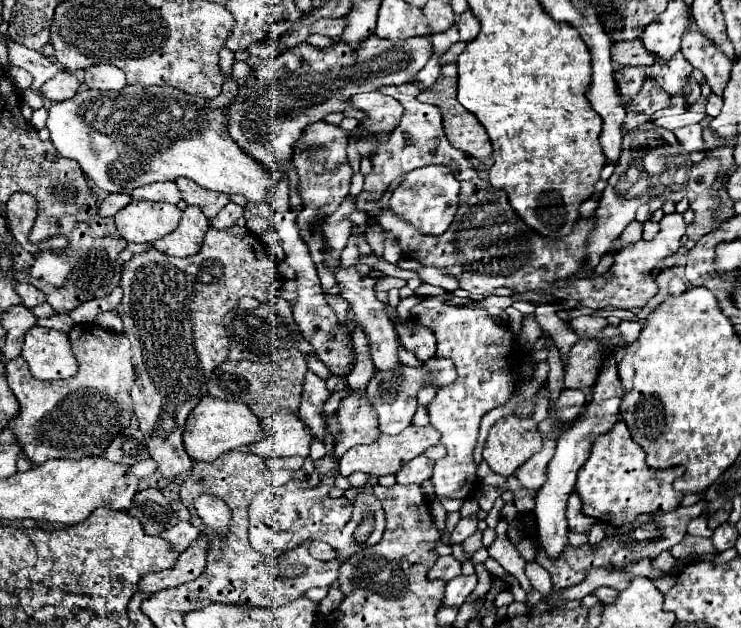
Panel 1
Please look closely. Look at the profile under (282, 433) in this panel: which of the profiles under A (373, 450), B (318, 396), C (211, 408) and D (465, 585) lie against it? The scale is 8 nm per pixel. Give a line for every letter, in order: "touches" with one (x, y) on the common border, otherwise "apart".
A: apart
B: touches (305, 425)
C: touches (260, 438)
D: apart

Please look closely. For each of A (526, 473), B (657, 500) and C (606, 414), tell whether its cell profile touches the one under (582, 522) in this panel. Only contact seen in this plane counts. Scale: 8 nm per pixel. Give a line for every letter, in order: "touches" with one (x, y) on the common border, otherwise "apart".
A: apart
B: touches (582, 507)
C: touches (566, 509)

